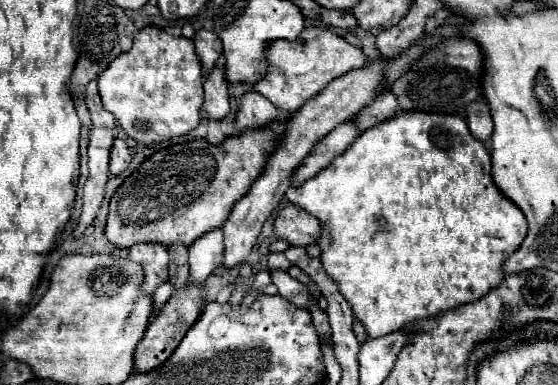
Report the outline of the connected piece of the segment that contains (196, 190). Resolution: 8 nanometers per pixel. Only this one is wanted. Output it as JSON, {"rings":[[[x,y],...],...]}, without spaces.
{"rings":[[[256,128],[256,130],[246,130],[236,138],[226,138],[218,146],[212,146],[206,140],[192,140],[156,152],[132,176],[126,178],[126,182],[118,188],[118,192],[110,200],[110,214],[106,224],[108,240],[120,248],[134,246],[136,242],[160,242],[160,244],[182,242],[190,246],[196,238],[214,228],[220,228],[226,222],[234,202],[238,202],[248,192],[252,182],[258,178],[258,174],[266,164],[268,150],[272,152],[278,140],[280,136],[272,128]]]}

